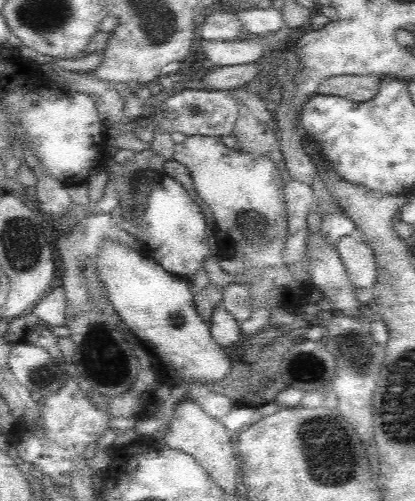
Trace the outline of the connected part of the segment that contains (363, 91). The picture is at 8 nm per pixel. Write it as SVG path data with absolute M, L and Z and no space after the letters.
M332 75L318 85L317 93L339 95L350 103L360 103L372 99L378 93L381 77L379 75Z

